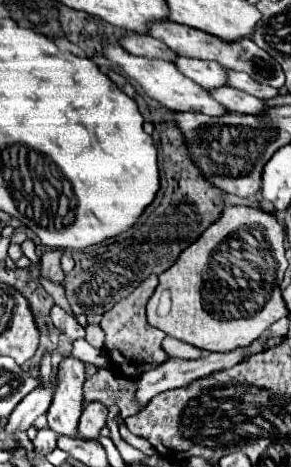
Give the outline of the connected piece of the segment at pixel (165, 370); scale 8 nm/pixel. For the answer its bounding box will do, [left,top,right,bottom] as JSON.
[136,338,262,406]

